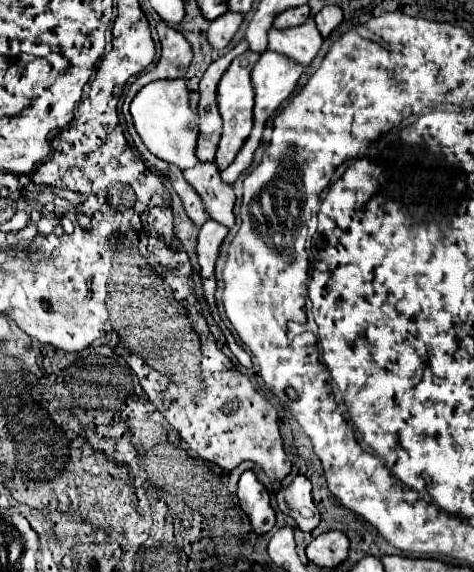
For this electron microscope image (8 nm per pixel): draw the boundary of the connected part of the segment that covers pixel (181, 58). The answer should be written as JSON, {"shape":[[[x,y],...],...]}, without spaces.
{"shape":[[[158,22],[156,30],[158,30],[160,44],[162,44],[160,60],[150,72],[144,72],[136,78],[136,82],[130,88],[130,96],[134,96],[148,82],[154,82],[160,78],[162,80],[164,78],[184,78],[184,74],[192,62],[192,46],[178,30],[174,30],[166,22]]]}

